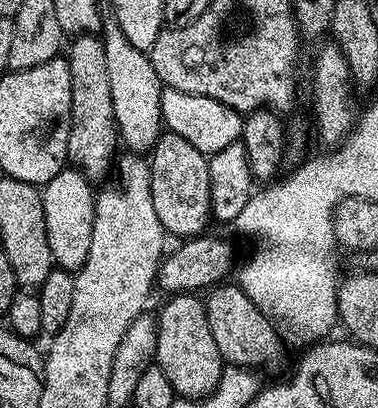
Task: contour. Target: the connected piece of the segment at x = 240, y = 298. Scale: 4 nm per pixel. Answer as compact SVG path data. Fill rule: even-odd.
M228 285L211 287L206 297L210 333L214 336L214 344L218 344L218 352L230 366L247 366L256 372L274 369L283 360L286 351L279 332L239 285Z

